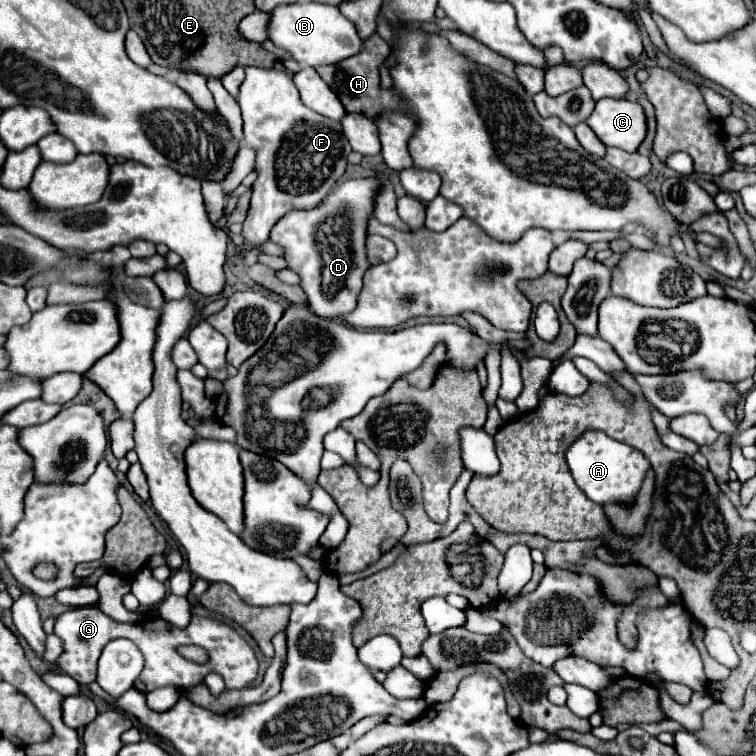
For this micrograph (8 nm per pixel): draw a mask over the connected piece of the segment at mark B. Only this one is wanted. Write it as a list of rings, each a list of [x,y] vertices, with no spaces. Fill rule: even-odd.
[[[307,2],[307,4],[283,4],[271,12],[269,38],[289,50],[297,62],[303,66],[321,66],[321,64],[337,64],[353,54],[359,54],[363,40],[357,36],[353,22],[349,22],[337,6]]]

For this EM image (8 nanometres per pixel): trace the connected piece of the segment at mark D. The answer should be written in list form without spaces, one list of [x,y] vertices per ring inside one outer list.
[[[375,178],[343,180],[321,206],[313,210],[293,210],[285,214],[271,230],[271,240],[285,248],[289,268],[301,276],[301,288],[317,316],[339,318],[353,312],[357,306],[363,274],[369,268],[365,238],[367,220],[373,214],[377,190],[379,182]]]

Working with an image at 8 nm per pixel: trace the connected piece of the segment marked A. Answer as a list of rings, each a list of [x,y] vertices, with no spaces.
[[[587,430],[583,432],[567,450],[567,464],[573,474],[575,484],[585,492],[585,496],[597,504],[619,504],[631,506],[635,496],[641,490],[647,470],[651,468],[649,460],[635,448],[609,438],[605,432]]]

